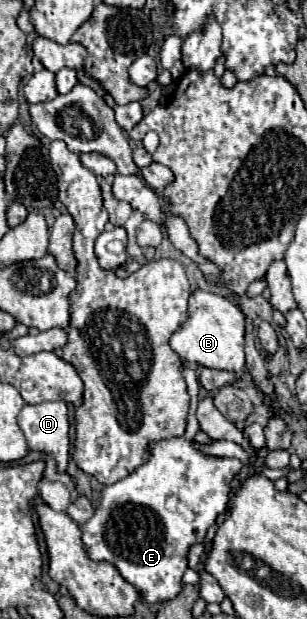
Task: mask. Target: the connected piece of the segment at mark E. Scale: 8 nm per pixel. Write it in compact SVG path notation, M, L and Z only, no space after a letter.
M185 366L182 374L191 398L185 433L169 441L149 443L147 461L131 475L107 485L95 515L81 527L89 557L113 563L145 603L169 601L181 593L189 547L205 541L209 527L229 503L231 481L243 467L239 459L205 455L195 447L200 383L197 373Z

